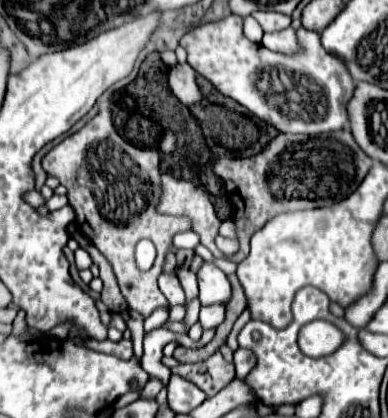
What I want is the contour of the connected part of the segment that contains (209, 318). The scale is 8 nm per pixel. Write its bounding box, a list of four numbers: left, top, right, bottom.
[200,306,224,330]

